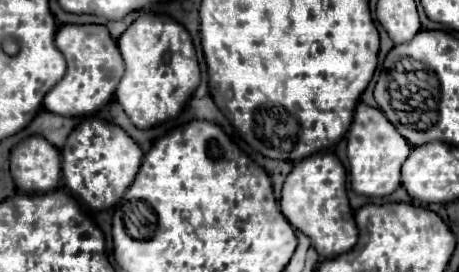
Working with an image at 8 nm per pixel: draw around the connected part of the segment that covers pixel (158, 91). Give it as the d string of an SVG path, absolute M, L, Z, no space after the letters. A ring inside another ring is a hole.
M141 16L121 34L117 44L125 60L125 74L115 90L115 98L123 106L129 120L137 128L153 128L155 124L177 116L181 108L187 104L187 100L193 96L195 88L199 86L199 64L197 64L197 56L195 56L195 48L189 32L181 24L177 24L173 18Z

